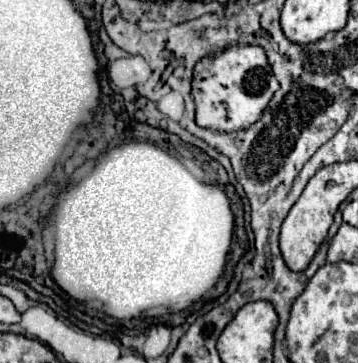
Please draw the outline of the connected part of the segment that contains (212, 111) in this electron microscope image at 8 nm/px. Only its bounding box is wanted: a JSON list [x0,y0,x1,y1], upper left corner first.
[191,46,279,132]

